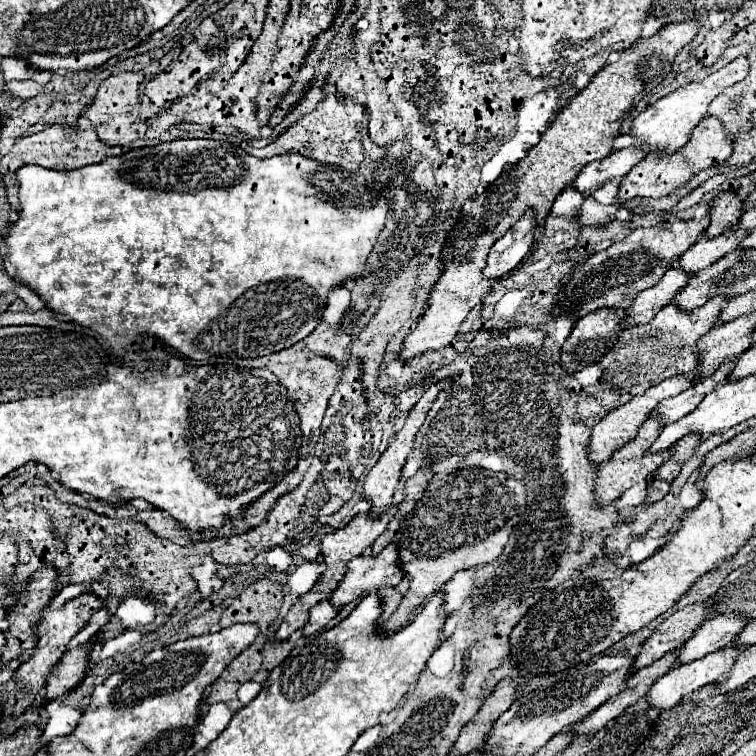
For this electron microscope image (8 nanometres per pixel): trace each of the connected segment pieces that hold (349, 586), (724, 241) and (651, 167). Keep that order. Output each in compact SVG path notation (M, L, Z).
M389 544L375 558L357 556L349 560L343 580L329 594L329 602L335 608L341 608L367 594L379 592L389 586L397 586L401 578L403 578L403 572L399 572L399 566L397 566L397 548L395 544Z
M727 230L727 234L715 236L715 238L699 238L691 250L683 252L679 256L679 268L685 270L687 274L695 274L701 268L711 266L715 260L723 258L725 254L733 252L739 242L743 240L745 232L731 232Z
M705 118L699 126L695 126L695 130L691 132L687 144L683 148L679 148L675 154L671 154L667 158L645 156L635 168L631 168L631 172L625 174L621 184L619 184L619 192L617 192L615 202L623 204L623 202L627 202L627 200L631 200L635 196L647 196L647 198L667 196L675 188L685 184L687 180L695 178L701 170L717 166L723 160L727 160L731 150L733 150L731 136L723 130L723 124L717 118Z

